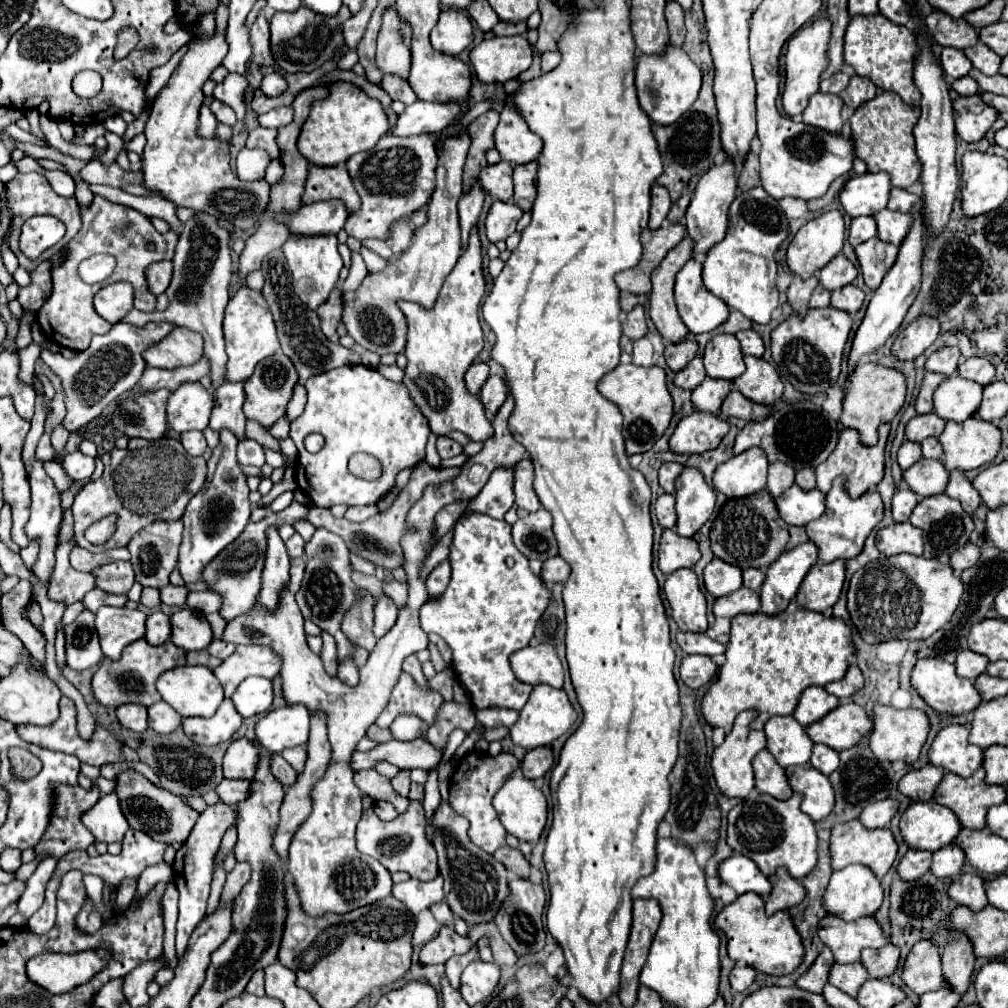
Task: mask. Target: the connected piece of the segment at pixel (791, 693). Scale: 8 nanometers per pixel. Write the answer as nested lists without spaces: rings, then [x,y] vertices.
[[[793,602],[777,616],[763,612],[739,614],[731,624],[731,640],[725,652],[727,660],[719,668],[717,682],[711,684],[701,702],[703,718],[713,728],[721,726],[729,732],[739,712],[755,708],[759,710],[759,716],[751,722],[751,728],[763,730],[771,716],[793,714],[805,688],[841,680],[855,654],[857,648],[851,638],[851,628],[841,618],[799,610]]]

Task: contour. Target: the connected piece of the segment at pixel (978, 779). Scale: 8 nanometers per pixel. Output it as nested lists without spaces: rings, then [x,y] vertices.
[[[979,768],[969,778],[947,772],[933,800],[951,808],[961,820],[963,828],[983,828],[987,810],[993,804],[1005,802],[1007,792],[1003,786],[987,784],[985,768]]]

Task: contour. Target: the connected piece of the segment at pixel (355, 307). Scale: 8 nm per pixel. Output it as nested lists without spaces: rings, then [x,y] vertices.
[[[461,128],[457,134],[435,136],[435,146],[437,146],[437,156],[439,156],[437,170],[435,170],[437,186],[435,186],[435,192],[433,192],[429,204],[427,204],[427,222],[413,230],[413,244],[399,258],[389,260],[385,270],[369,272],[357,290],[343,294],[343,318],[341,318],[341,322],[345,324],[347,334],[359,346],[363,346],[371,352],[377,352],[381,356],[389,354],[389,352],[399,354],[405,348],[407,322],[405,322],[405,316],[401,314],[401,310],[397,308],[397,300],[413,300],[413,302],[419,302],[427,308],[433,306],[433,302],[439,294],[439,288],[443,286],[443,280],[447,278],[447,274],[453,270],[457,258],[461,256],[461,228],[459,228],[459,216],[457,216],[457,200],[463,192],[463,170],[469,144],[471,144],[471,138],[469,138],[465,128]]]

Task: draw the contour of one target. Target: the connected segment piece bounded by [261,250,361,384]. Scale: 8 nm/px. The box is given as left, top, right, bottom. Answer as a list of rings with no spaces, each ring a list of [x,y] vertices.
[[[273,250],[265,258],[265,264],[261,266],[261,272],[265,276],[263,296],[265,296],[265,300],[267,300],[269,308],[271,308],[281,348],[289,356],[289,360],[295,364],[301,384],[305,384],[305,380],[309,376],[315,376],[317,372],[339,368],[339,366],[345,366],[345,364],[359,364],[361,362],[361,358],[359,358],[357,352],[347,350],[341,344],[333,344],[333,342],[329,342],[325,338],[325,334],[319,328],[319,316],[317,316],[317,312],[311,310],[311,308],[307,308],[299,300],[299,296],[295,294],[295,290],[293,290],[289,268],[285,264],[285,256],[281,256],[281,250]]]

